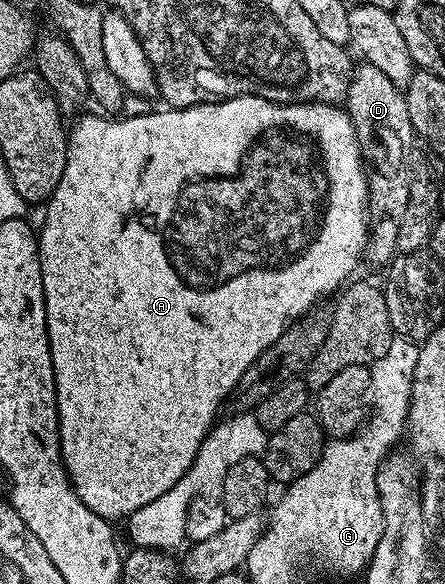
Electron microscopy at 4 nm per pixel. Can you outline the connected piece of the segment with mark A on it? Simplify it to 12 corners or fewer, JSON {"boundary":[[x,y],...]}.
{"boundary":[[346,109],[87,114],[38,231],[126,520],[364,261]]}

